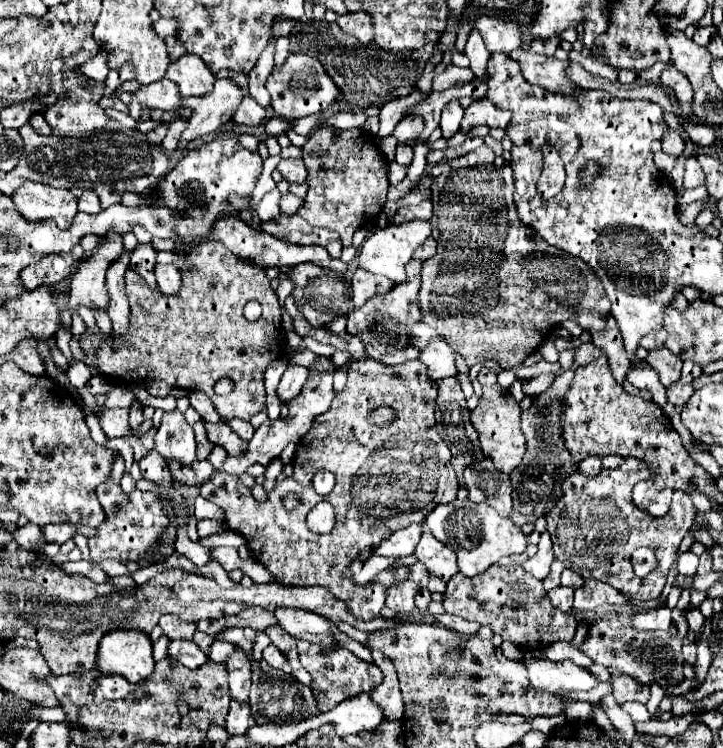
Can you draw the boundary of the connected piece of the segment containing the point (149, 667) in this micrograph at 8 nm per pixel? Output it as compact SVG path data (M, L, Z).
M135 629L109 631L99 643L97 669L107 675L123 675L139 683L153 673L153 645L147 633Z

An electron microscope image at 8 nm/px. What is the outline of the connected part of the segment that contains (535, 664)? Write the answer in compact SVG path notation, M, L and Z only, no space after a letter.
M525 659L529 681L535 689L563 689L563 691L589 691L599 685L599 679L575 665L573 661L541 661L541 659Z

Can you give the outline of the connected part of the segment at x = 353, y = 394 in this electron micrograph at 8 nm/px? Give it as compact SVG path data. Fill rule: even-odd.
M363 357L349 367L347 385L341 393L335 395L331 409L327 413L319 415L313 421L313 427L309 429L309 433L305 437L301 437L301 441L297 443L295 473L291 477L277 482L273 491L267 495L265 503L257 502L251 489L245 487L237 477L233 477L229 473L221 473L221 471L217 471L205 485L201 485L199 493L201 493L201 497L205 497L207 501L213 501L215 505L219 505L225 511L227 528L240 533L245 538L253 559L263 563L267 567L267 571L275 577L275 581L279 581L283 585L321 585L325 589L329 589L337 599L341 599L345 603L353 603L353 605L349 605L349 611L359 621L377 619L377 617L381 617L379 611L385 605L385 589L405 581L407 569L405 569L405 565L397 567L399 579L395 579L389 571L383 571L383 577L377 583L357 587L353 583L349 563L357 557L367 559L371 553L369 549L373 545L379 545L381 539L385 539L387 535L391 535L393 531L397 531L401 527L407 527L411 523L421 523L427 517L427 513L433 511L435 505L449 503L457 497L459 483L457 483L457 475L449 463L451 453L449 453L449 447L443 443L443 439L437 435L436 431L435 397L437 397L437 389L431 383L431 379L427 377L425 365L419 363L417 359L405 361L401 365L385 365L385 363L379 363L371 357ZM377 407L391 407L395 411L395 419L391 419L391 422L382 426L371 426L369 415ZM399 453L401 453L401 473L395 471L395 469L399 469L397 467ZM321 467L331 471L337 479L333 491L327 497L317 495L311 487L311 479L313 479L315 471ZM289 491L299 495L301 504L291 511L285 511L282 499ZM323 499L327 499L335 507L337 523L329 535L315 535L307 529L306 516L309 505L317 505Z

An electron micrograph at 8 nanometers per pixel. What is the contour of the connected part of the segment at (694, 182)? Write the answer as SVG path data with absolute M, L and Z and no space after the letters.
M695 157L685 161L685 179L683 179L683 187L699 187L705 183L705 175L701 165L697 163Z

